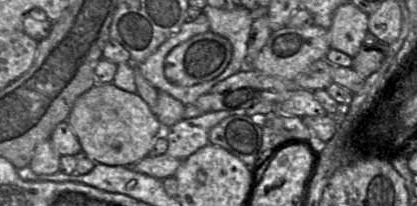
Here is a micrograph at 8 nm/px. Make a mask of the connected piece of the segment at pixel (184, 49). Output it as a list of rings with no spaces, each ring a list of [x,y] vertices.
[[[212,31],[191,37],[174,47],[164,61],[164,75],[167,80],[179,86],[200,84],[219,76],[232,58],[230,41]]]

